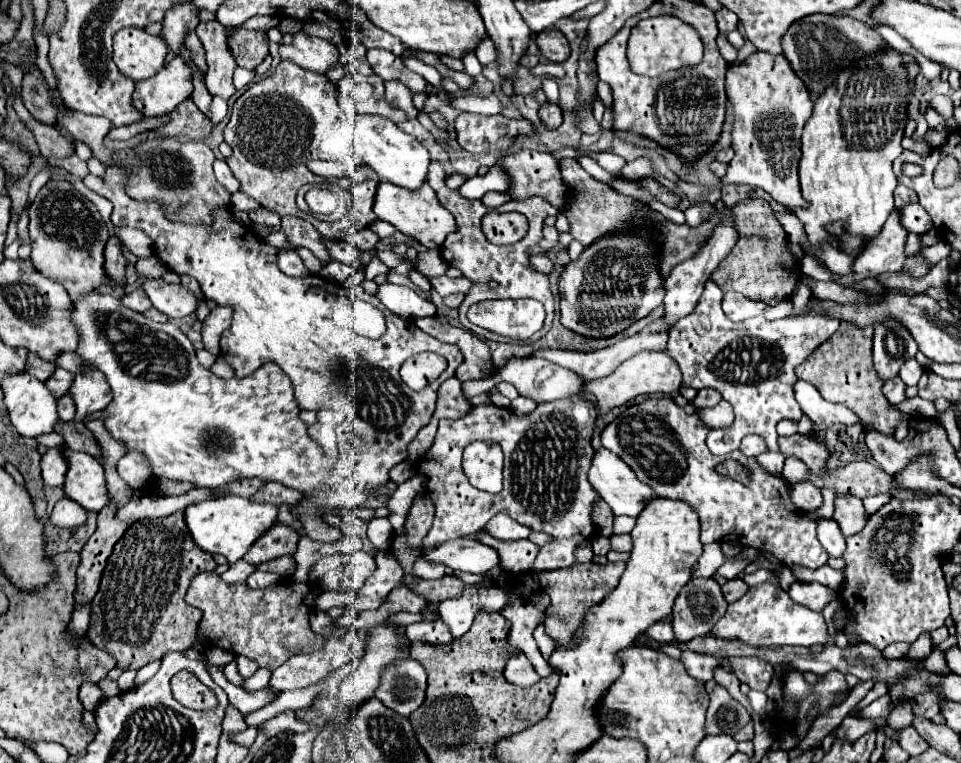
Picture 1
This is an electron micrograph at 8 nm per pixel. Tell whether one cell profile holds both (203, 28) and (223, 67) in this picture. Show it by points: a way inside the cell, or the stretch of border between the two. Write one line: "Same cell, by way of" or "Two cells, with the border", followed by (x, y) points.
Same cell, by way of (217, 52)

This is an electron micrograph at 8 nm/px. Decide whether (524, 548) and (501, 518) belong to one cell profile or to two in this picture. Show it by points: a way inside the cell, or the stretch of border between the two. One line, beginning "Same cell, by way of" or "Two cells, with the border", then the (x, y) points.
Two cells, with the border (485, 528), (494, 537), (502, 538), (505, 540), (518, 540), (529, 538)

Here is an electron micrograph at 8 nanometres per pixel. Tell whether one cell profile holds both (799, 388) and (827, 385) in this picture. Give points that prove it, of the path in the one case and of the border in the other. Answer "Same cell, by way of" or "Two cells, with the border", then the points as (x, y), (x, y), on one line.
Two cells, with the border (799, 380), (811, 383), (820, 392), (820, 395), (822, 395), (822, 397), (826, 401), (831, 401)

